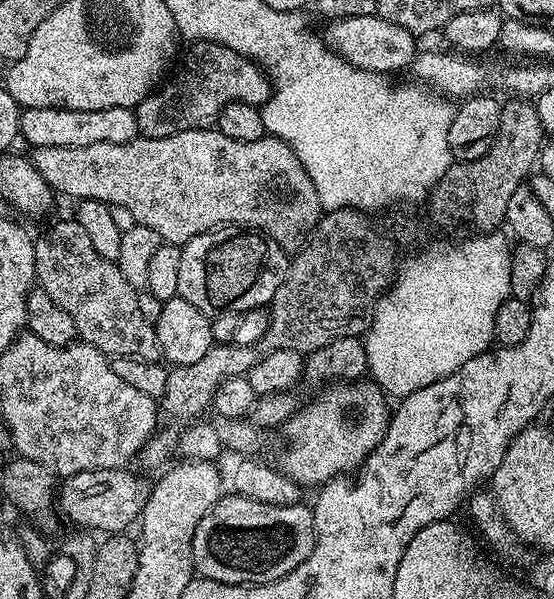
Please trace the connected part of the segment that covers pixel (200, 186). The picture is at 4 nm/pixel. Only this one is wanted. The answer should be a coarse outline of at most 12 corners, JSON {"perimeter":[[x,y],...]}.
{"perimeter":[[216,127],[47,146],[73,202],[184,246],[240,226],[301,251],[323,209],[278,136]]}

